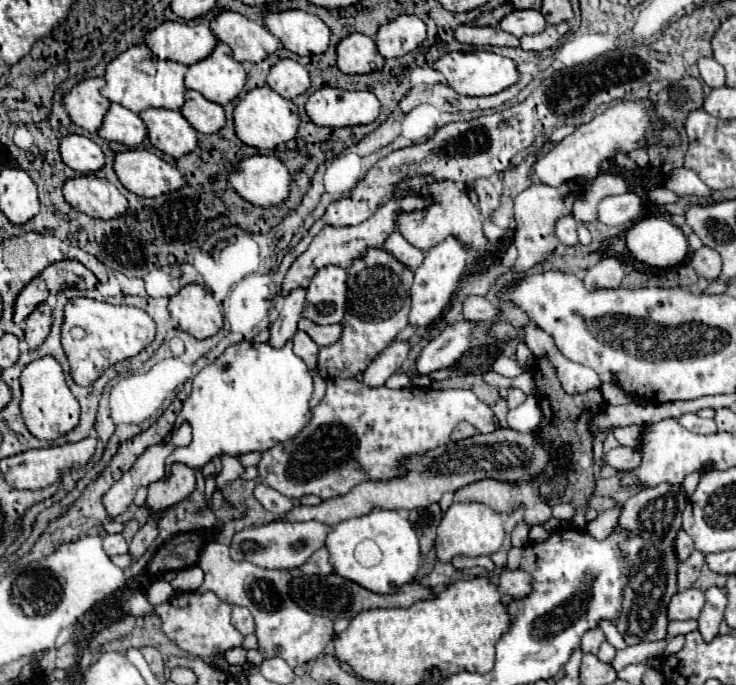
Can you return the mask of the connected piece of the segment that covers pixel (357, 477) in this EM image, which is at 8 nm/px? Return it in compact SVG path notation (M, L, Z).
M329 379L327 393L313 409L313 421L303 427L297 439L275 445L273 449L261 455L257 465L259 477L265 485L273 487L281 495L289 499L299 499L301 495L317 495L321 499L333 499L347 495L353 485L365 479L391 479L401 473L399 463L413 453L425 453L435 449L437 445L445 445L451 437L451 431L459 421L473 423L481 433L491 433L499 429L499 421L493 409L481 403L467 389L387 389L387 387L365 387L365 383L357 379Z

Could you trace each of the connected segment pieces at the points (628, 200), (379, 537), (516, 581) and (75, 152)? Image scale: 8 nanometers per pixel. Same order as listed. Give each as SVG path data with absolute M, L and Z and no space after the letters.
M623 193L623 195L611 195L603 197L597 205L597 217L605 225L625 225L639 217L643 205L639 195L635 193Z
M381 507L369 511L369 515L341 521L327 535L325 547L329 549L329 561L337 575L353 579L353 583L377 593L393 593L401 585L411 583L421 565L419 539L407 517L399 511L385 511Z
M503 567L499 573L499 591L503 595L511 595L515 599L523 599L531 591L531 575L521 569Z
M65 135L61 139L59 153L63 163L79 173L99 171L105 163L105 155L99 145L85 135Z

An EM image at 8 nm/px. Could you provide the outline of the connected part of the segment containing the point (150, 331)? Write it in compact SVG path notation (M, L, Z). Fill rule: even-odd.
M87 297L69 299L61 327L63 351L71 365L71 377L77 385L91 385L107 367L143 351L155 337L153 319L137 307L111 305Z

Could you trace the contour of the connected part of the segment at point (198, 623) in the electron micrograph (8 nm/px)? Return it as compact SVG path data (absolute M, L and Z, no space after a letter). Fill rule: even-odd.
M179 591L175 593L167 603L161 603L155 607L155 615L163 621L165 635L175 641L183 651L187 651L193 657L215 657L215 653L241 647L243 635L231 625L231 605L223 603L215 593L193 593L193 591Z

